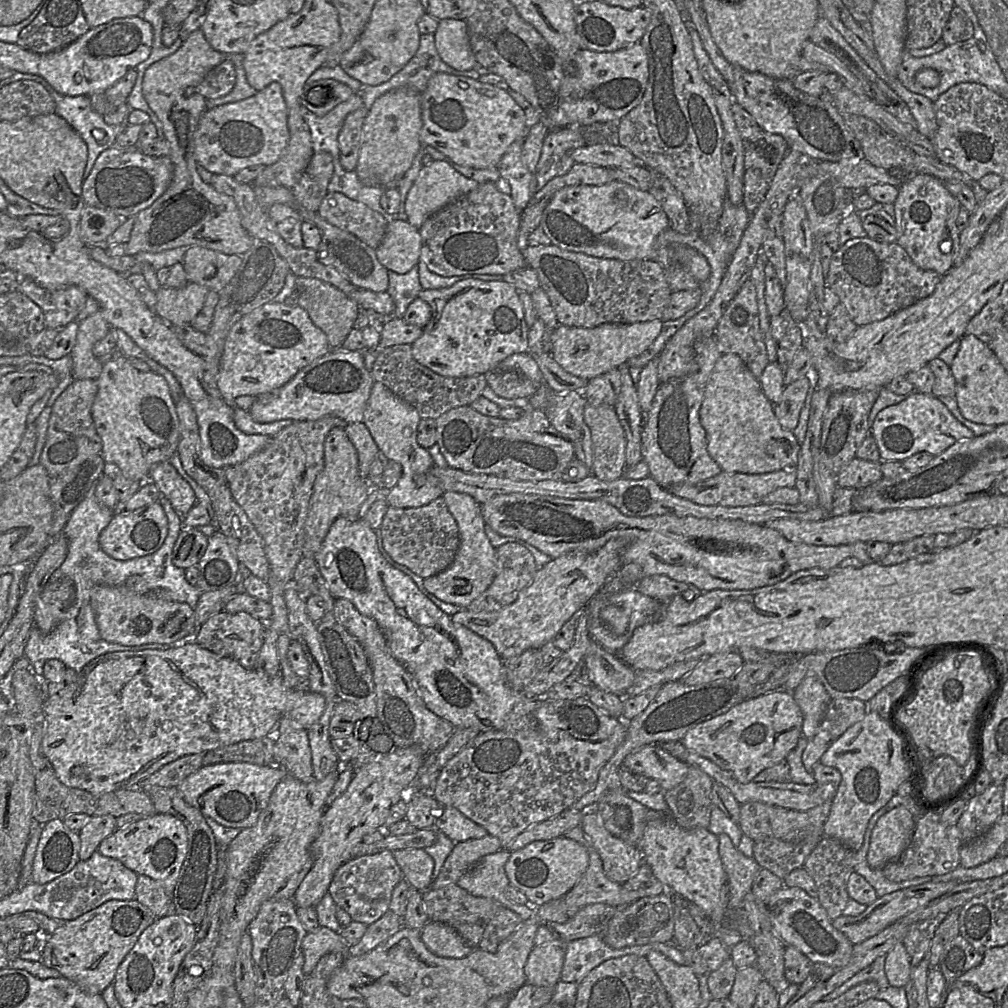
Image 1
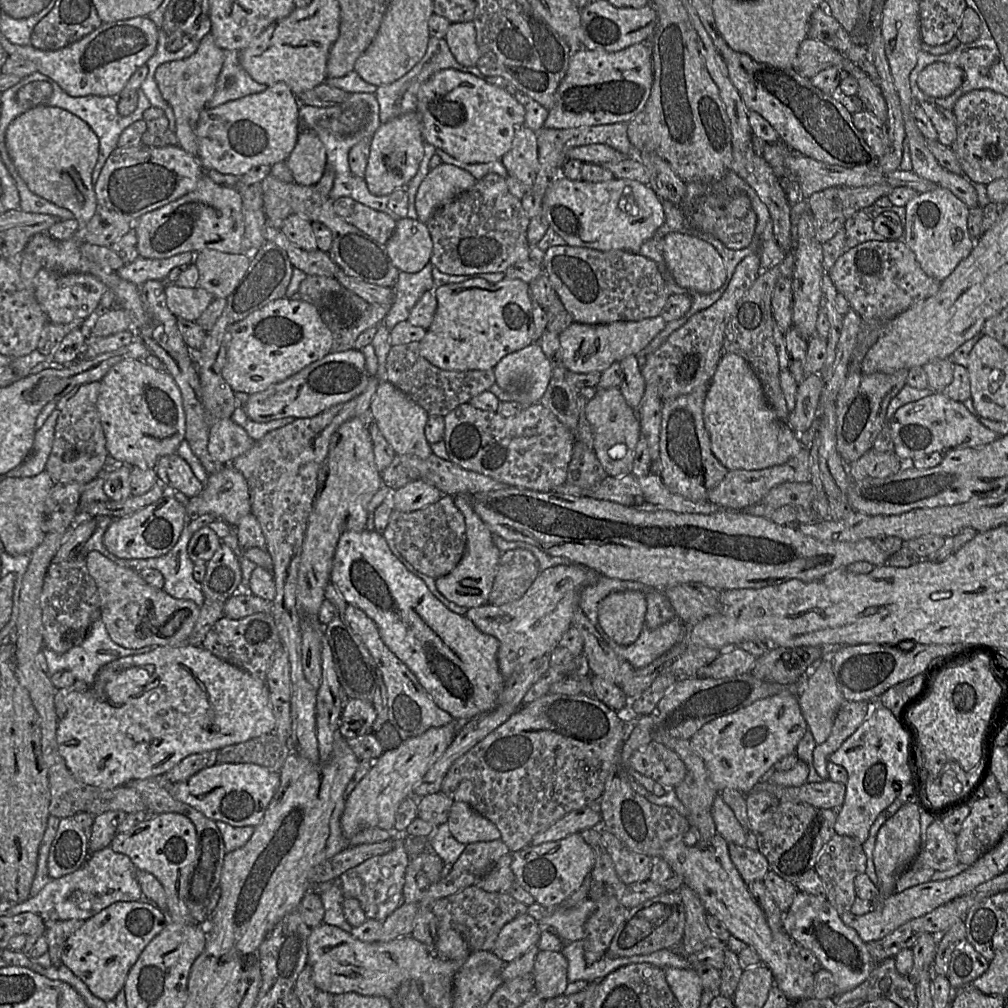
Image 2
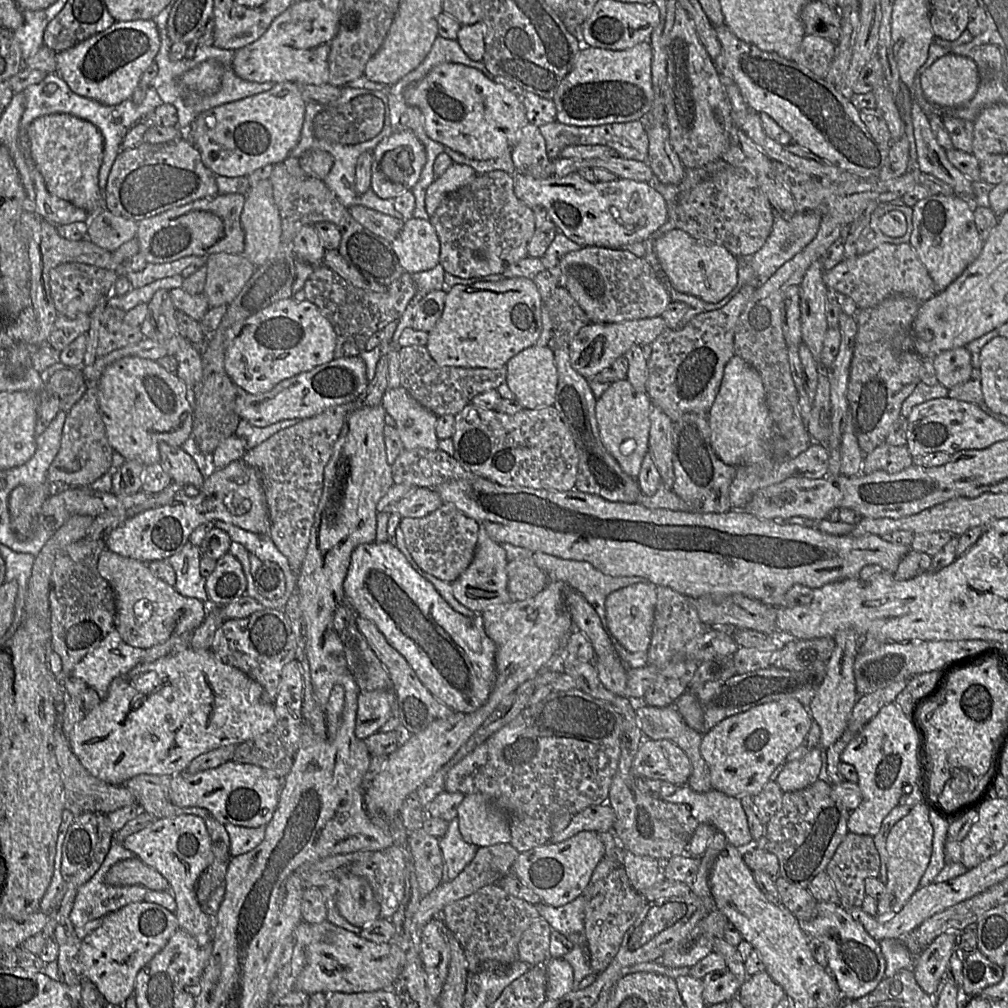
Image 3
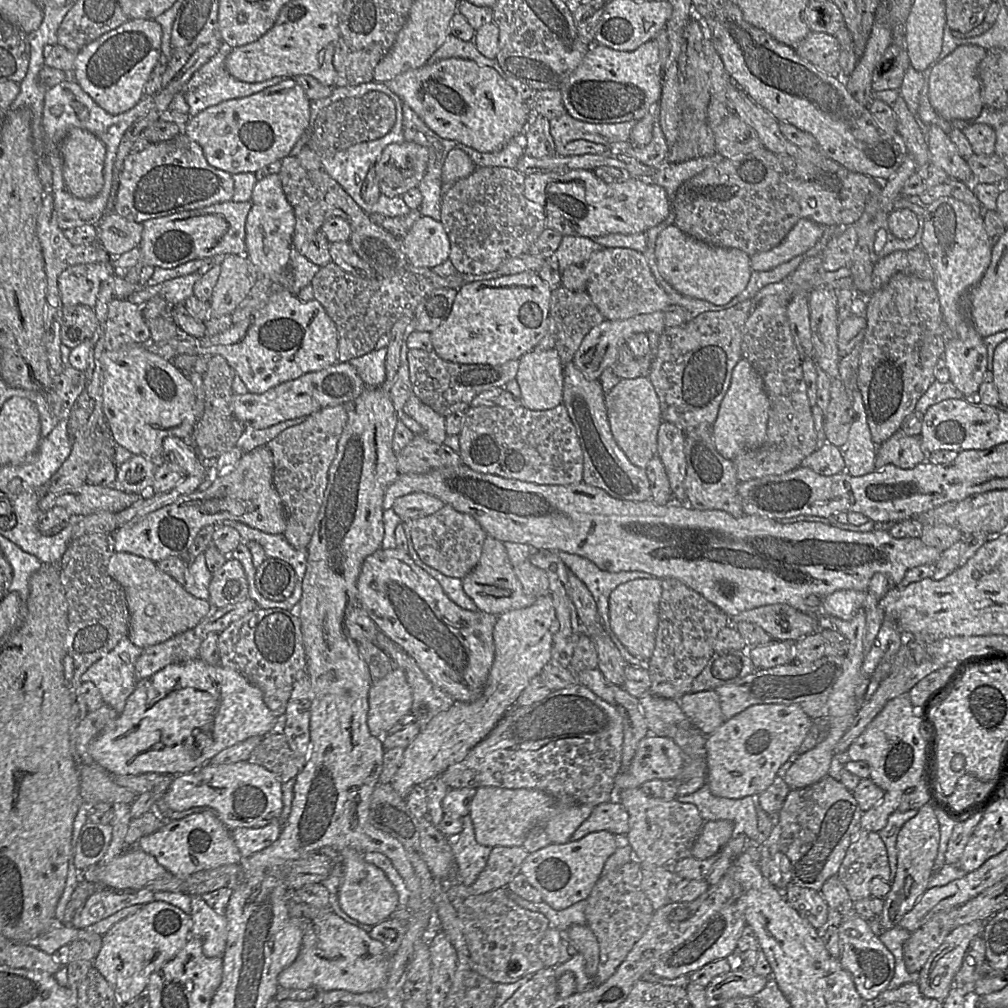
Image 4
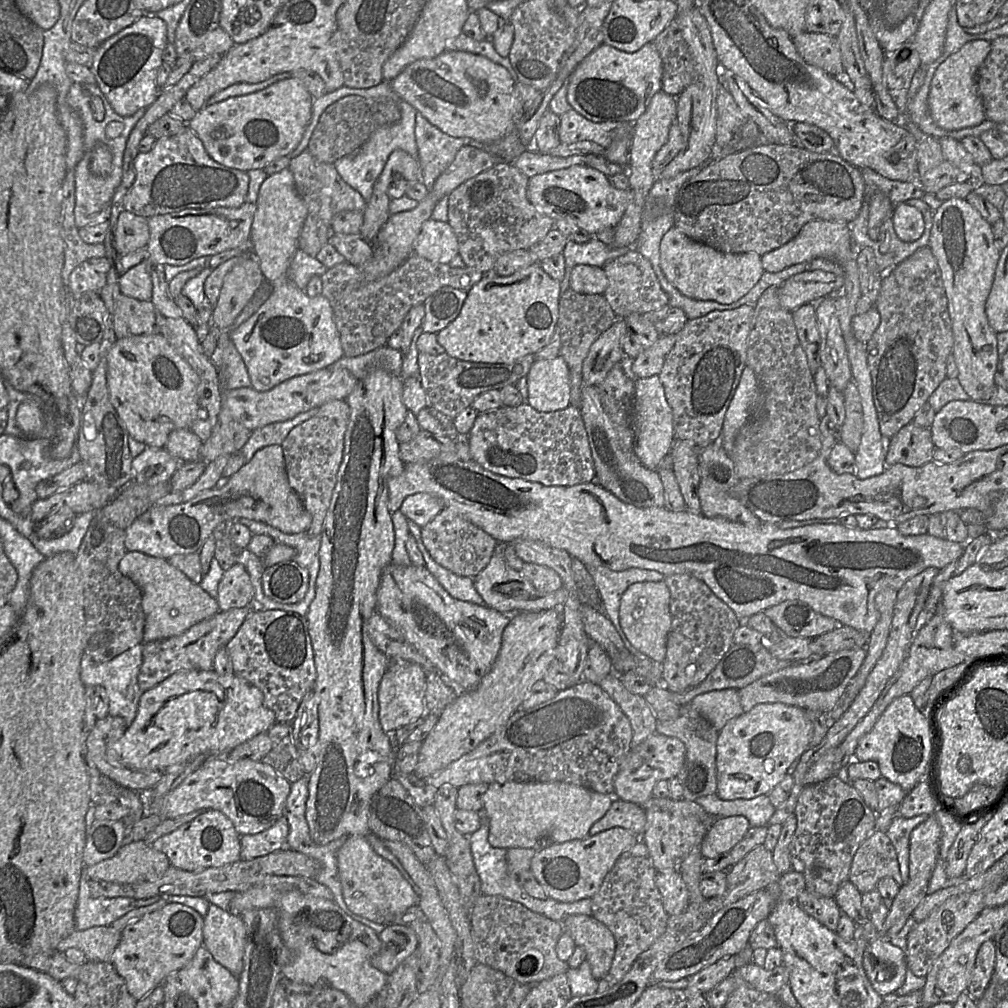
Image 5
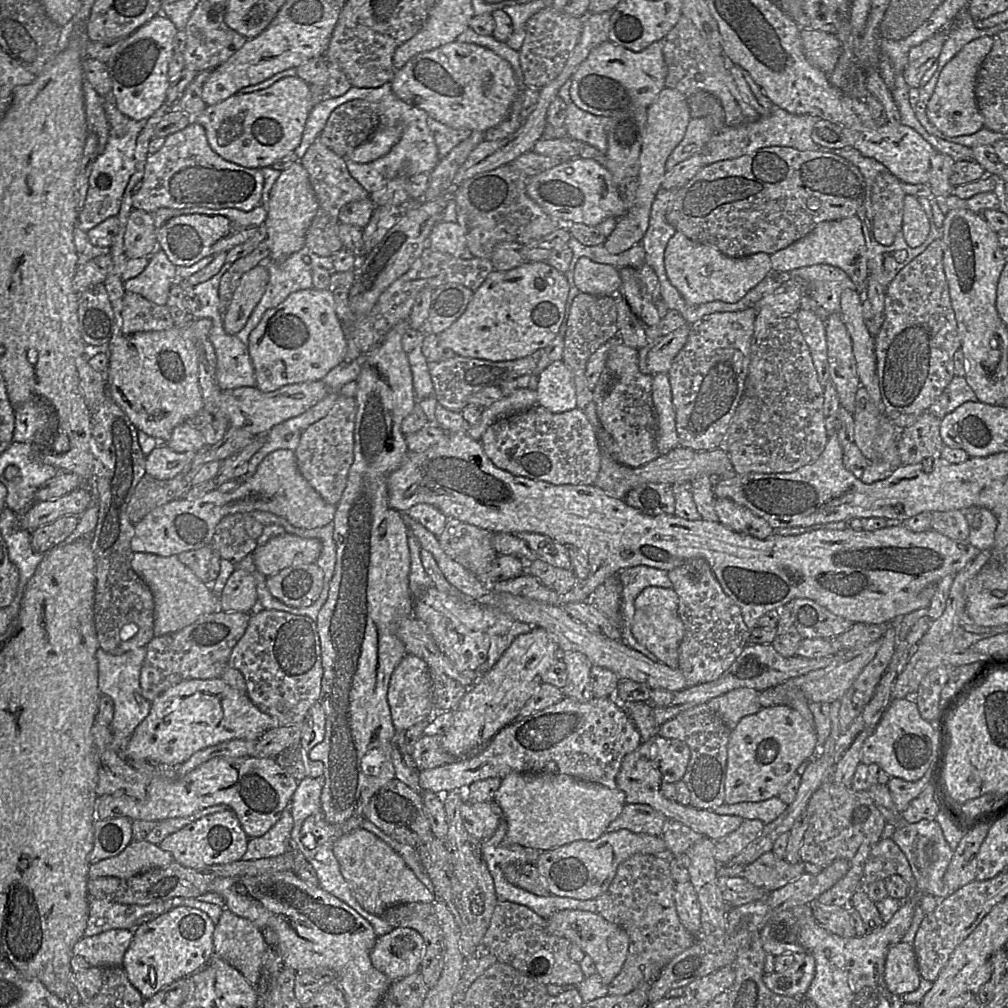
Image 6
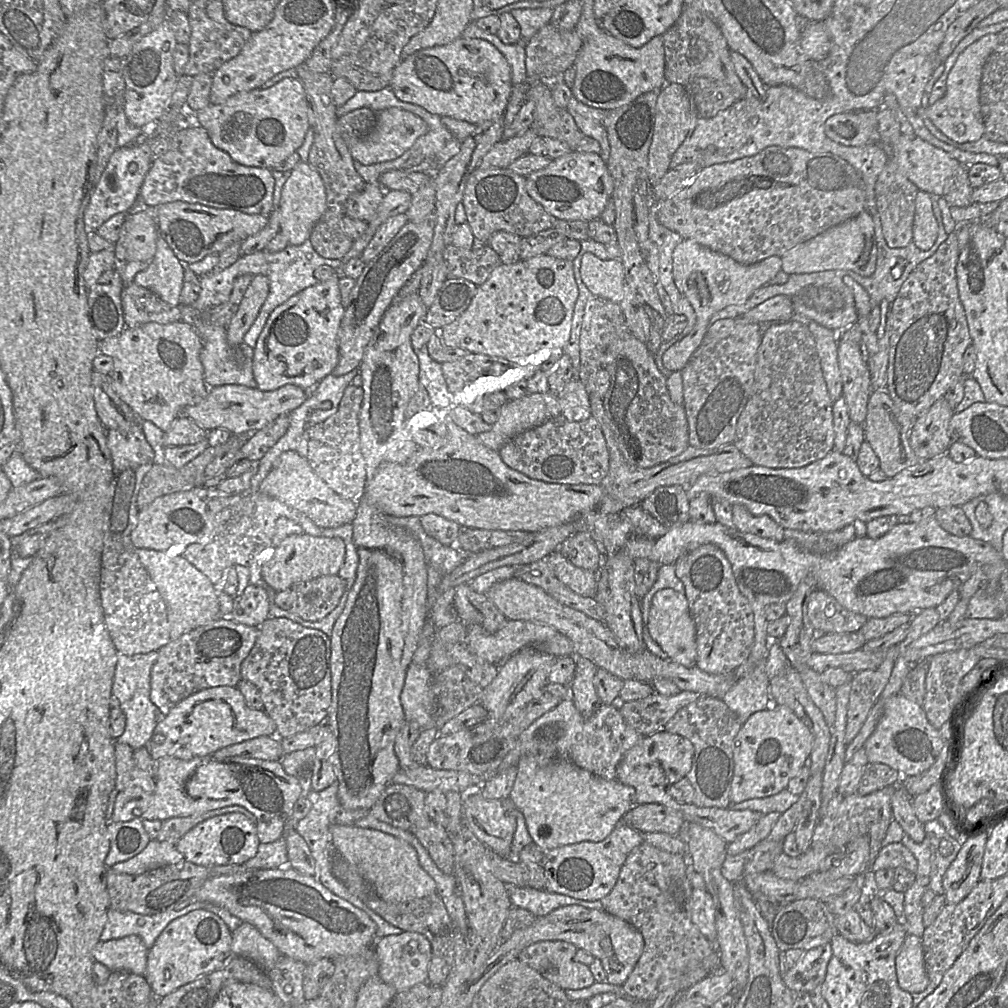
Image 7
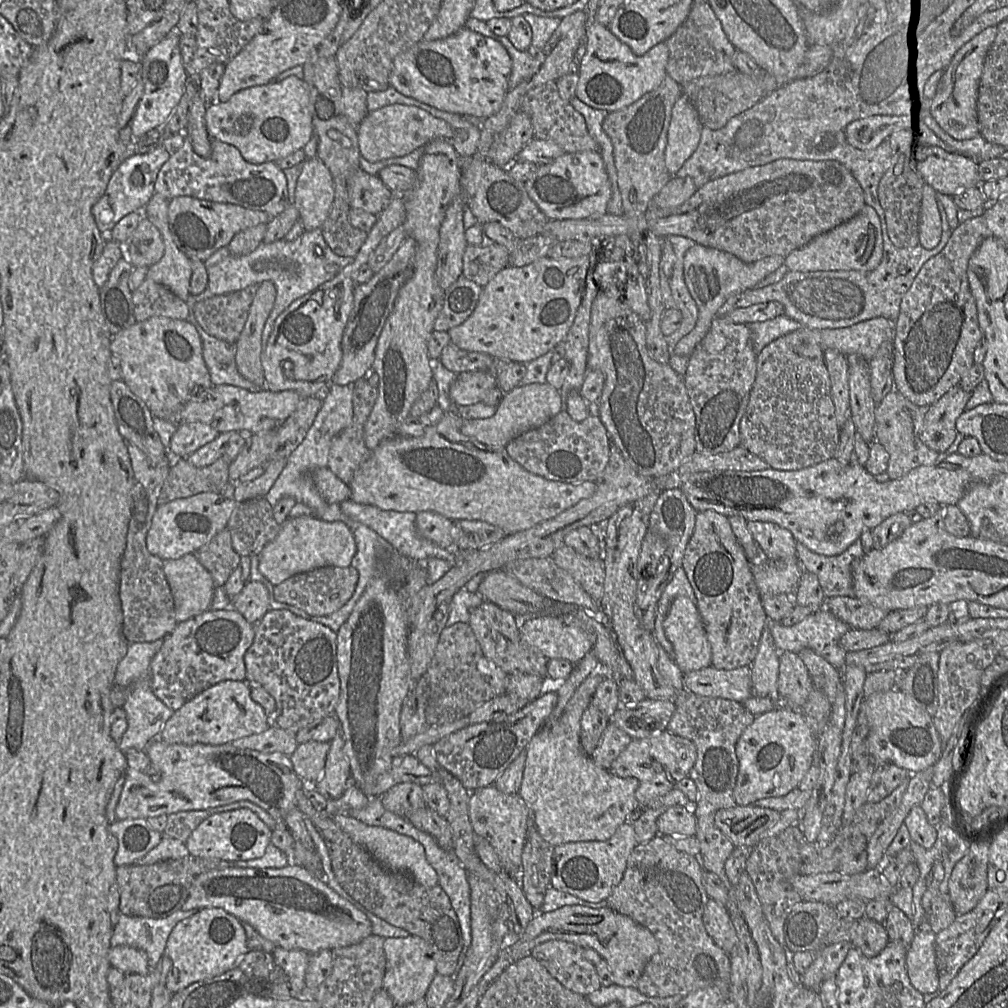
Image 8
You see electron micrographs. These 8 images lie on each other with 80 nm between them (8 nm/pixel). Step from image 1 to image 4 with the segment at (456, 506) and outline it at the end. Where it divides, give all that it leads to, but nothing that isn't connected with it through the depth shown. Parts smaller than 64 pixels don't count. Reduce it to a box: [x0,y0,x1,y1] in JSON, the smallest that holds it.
[462,536,537,615]

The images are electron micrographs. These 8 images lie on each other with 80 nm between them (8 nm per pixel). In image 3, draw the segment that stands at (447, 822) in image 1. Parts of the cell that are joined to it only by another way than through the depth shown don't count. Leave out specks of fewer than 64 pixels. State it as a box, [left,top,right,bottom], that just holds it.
[458,794,510,847]

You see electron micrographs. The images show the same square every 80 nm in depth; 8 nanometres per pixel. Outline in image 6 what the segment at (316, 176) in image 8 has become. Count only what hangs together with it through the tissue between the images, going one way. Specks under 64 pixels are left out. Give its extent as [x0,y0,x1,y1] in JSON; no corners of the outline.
[263,161,318,260]

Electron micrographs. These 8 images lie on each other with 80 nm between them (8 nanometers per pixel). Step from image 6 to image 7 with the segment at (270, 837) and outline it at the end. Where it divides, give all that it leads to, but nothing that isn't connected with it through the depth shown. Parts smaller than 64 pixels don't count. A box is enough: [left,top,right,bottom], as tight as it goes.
[242,816,295,870]

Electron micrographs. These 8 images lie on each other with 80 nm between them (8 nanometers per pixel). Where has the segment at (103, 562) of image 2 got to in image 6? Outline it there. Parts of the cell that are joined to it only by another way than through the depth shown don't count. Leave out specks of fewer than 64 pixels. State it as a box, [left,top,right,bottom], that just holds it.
[132,553,220,635]

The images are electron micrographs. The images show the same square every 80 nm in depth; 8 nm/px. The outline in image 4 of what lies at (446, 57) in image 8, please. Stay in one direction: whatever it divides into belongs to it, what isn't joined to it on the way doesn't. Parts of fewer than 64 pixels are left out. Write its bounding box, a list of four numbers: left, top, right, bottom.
[386,58,530,153]

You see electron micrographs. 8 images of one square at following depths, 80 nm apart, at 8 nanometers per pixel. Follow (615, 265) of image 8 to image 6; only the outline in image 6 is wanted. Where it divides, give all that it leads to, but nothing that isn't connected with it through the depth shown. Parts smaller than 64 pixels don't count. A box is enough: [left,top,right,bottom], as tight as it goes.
[574,257,622,296]

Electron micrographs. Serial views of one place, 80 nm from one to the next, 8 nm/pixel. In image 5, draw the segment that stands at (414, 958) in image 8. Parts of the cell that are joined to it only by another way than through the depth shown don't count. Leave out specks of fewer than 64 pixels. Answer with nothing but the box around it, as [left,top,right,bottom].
[371,924,418,975]

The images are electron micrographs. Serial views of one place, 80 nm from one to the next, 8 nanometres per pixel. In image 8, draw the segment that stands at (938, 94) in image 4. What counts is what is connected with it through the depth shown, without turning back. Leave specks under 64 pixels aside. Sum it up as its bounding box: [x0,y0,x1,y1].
[944,26,997,140]

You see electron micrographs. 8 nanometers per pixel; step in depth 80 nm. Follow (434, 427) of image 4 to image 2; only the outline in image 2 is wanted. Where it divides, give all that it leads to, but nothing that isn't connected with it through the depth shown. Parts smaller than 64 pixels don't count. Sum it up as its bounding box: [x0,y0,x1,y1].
[368,381,433,459]

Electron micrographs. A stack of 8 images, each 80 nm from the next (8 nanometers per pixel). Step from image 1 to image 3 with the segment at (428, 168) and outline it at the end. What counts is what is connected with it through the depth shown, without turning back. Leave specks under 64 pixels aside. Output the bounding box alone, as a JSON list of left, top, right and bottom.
[425,163,476,216]

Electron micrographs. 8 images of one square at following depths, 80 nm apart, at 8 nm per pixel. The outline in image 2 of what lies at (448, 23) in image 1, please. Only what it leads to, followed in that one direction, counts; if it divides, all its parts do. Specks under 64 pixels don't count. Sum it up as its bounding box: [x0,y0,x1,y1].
[444,22,479,67]

